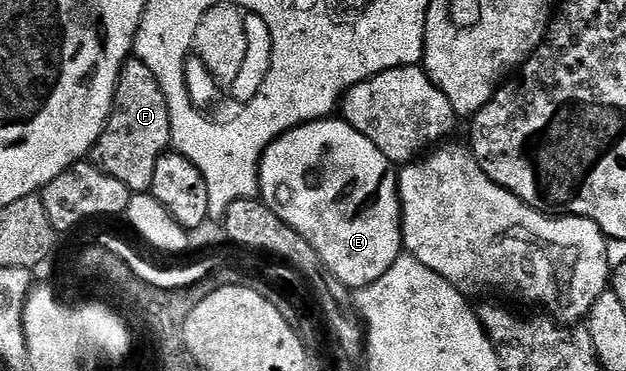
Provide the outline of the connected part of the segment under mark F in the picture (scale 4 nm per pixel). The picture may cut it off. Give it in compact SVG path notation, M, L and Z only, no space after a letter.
M137 56L126 59L118 77L118 87L114 93L114 106L106 121L104 132L92 151L92 161L108 176L116 176L120 184L129 188L131 194L145 194L152 188L152 176L156 173L156 160L171 149L170 117L168 100L148 69Z

